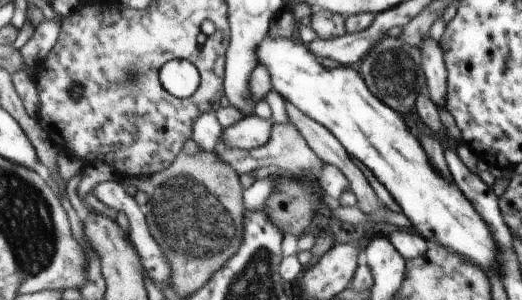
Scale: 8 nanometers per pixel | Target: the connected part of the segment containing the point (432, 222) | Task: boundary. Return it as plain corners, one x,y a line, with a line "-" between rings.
265,35
255,49
255,61
267,69
272,91
275,91
284,101
291,103
309,120
327,129
343,146
348,156
357,159
371,171
371,175
383,185
400,207
403,215
409,219
412,231
419,234
428,244
440,244
448,251
463,255
477,267
485,267
485,271
493,271
497,274
495,243
489,227
471,207
471,203
461,195
455,183
449,183
449,180
432,167
423,145
412,134
404,118
369,91
356,67
337,65
333,69
325,69
322,61
317,59
307,45
293,39
292,36
283,39
283,37

